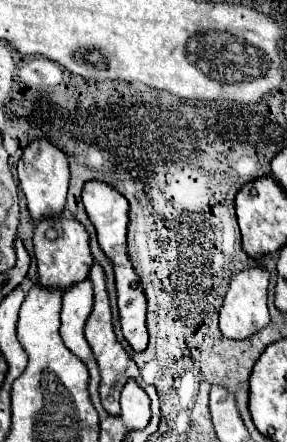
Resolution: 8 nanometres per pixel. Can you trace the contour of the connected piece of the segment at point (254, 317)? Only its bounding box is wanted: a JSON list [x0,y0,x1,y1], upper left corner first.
[219,266,269,340]

